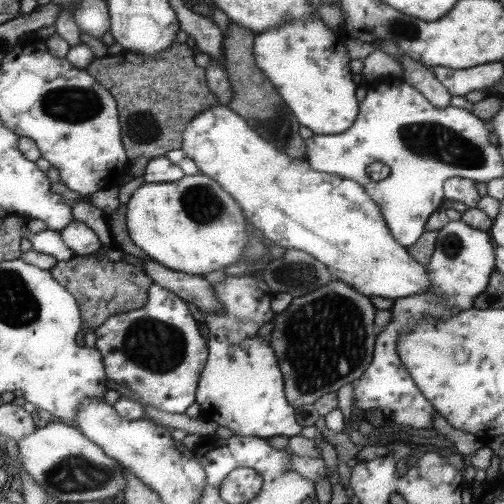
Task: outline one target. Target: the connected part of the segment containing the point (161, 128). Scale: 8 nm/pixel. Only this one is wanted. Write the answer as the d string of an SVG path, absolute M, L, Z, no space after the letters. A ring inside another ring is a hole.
M177 40L163 50L161 54L153 54L153 56L141 56L129 50L121 50L119 54L111 56L107 54L105 58L95 58L85 70L97 80L101 82L101 86L105 86L117 100L117 110L119 110L119 124L121 124L121 138L123 138L123 146L127 150L127 158L161 158L165 154L169 154L171 150L181 150L183 146L183 132L189 126L189 122L209 110L211 106L217 106L219 100L217 96L211 94L211 88L205 86L205 78L203 70L205 68L197 68L193 64L193 52L189 50L187 44L177 44Z

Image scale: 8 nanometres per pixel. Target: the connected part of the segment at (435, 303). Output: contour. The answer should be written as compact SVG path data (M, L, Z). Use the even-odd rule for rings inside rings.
M447 222L439 232L435 240L433 258L427 264L429 274L433 276L433 290L435 294L429 296L409 296L393 300L393 306L389 312L393 314L391 322L385 326L381 336L377 336L373 362L365 370L363 378L353 382L353 406L365 410L381 408L381 414L385 422L395 422L399 426L411 426L411 428L431 428L431 416L435 414L433 404L423 396L423 392L417 388L411 376L407 376L407 368L401 366L401 360L397 356L397 334L403 328L409 328L411 322L423 322L427 318L439 318L457 314L463 310L473 308L473 300L487 290L487 280L493 270L493 244L485 232L479 232L475 228L469 228L469 224Z

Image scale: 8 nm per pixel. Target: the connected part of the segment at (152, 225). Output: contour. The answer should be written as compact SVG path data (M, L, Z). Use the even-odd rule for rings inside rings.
M205 174L183 176L179 182L147 182L141 184L125 204L125 222L129 228L129 240L149 256L151 262L161 264L173 272L203 276L207 272L219 272L221 268L237 262L239 254L249 246L245 232L247 216L243 216L241 206L229 192L221 188L219 182Z

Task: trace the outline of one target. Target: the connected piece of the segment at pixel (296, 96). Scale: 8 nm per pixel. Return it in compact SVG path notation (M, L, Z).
M317 12L255 34L253 56L257 68L279 90L277 94L295 114L297 122L315 136L343 134L357 120L357 106L361 106L355 98L357 86L351 80L345 42L339 42L337 34Z

